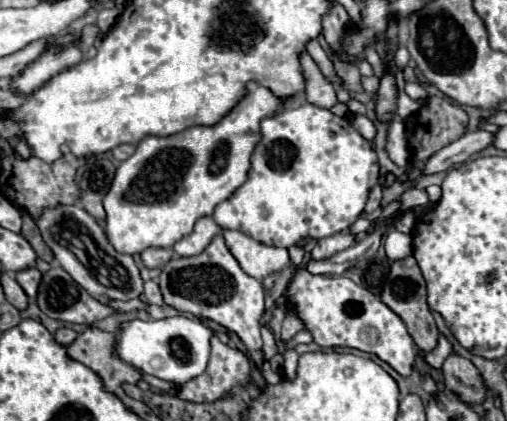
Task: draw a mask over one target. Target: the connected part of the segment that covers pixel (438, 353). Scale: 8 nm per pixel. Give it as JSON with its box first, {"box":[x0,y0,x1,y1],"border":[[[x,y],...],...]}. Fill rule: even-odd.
{"box":[425,336,451,370],"border":[[[441,336],[439,342],[437,342],[437,346],[435,346],[431,352],[425,354],[425,362],[427,362],[431,368],[437,368],[437,370],[439,370],[449,354],[451,354],[451,344],[447,342],[445,336]]]}

